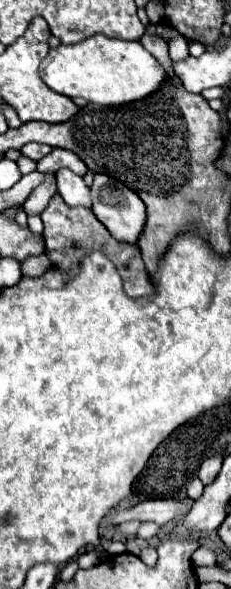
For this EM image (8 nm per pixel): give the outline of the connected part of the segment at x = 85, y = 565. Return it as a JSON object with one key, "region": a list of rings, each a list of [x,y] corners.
{"region":[[[94,548],[91,552],[82,554],[77,559],[77,563],[81,569],[89,569],[95,566],[95,564],[97,565],[99,562],[98,551],[96,548]]]}

